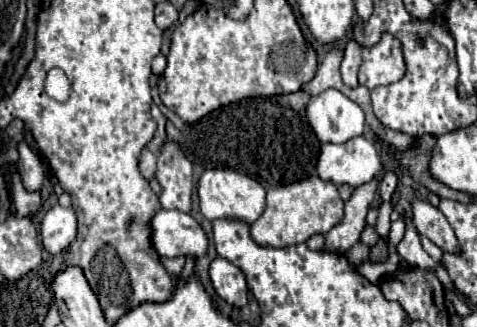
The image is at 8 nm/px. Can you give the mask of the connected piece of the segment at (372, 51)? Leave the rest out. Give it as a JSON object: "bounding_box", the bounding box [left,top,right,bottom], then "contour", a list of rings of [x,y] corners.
{"bounding_box":[359,33,405,89],"contour":[[[385,33],[377,45],[363,49],[363,63],[359,67],[359,85],[375,89],[379,85],[395,83],[403,75],[405,63],[401,43],[395,37]]]}

